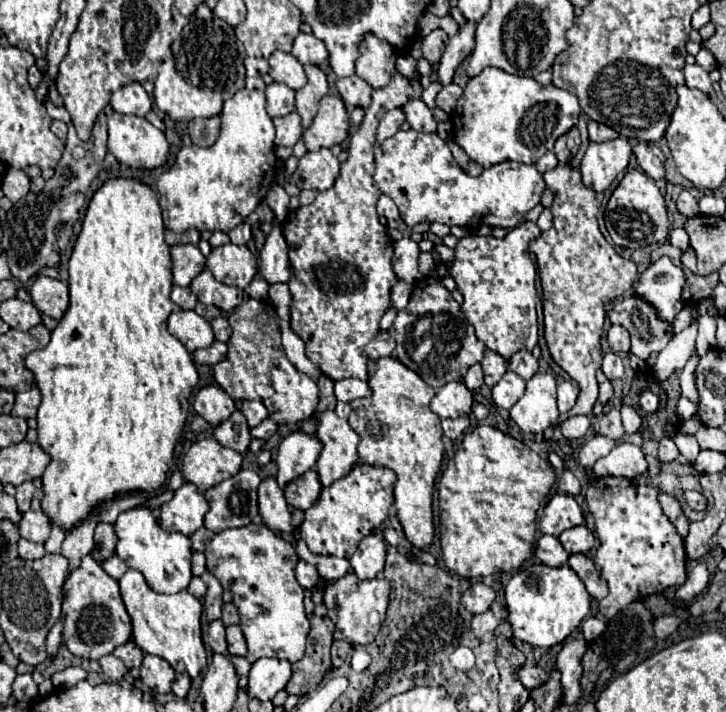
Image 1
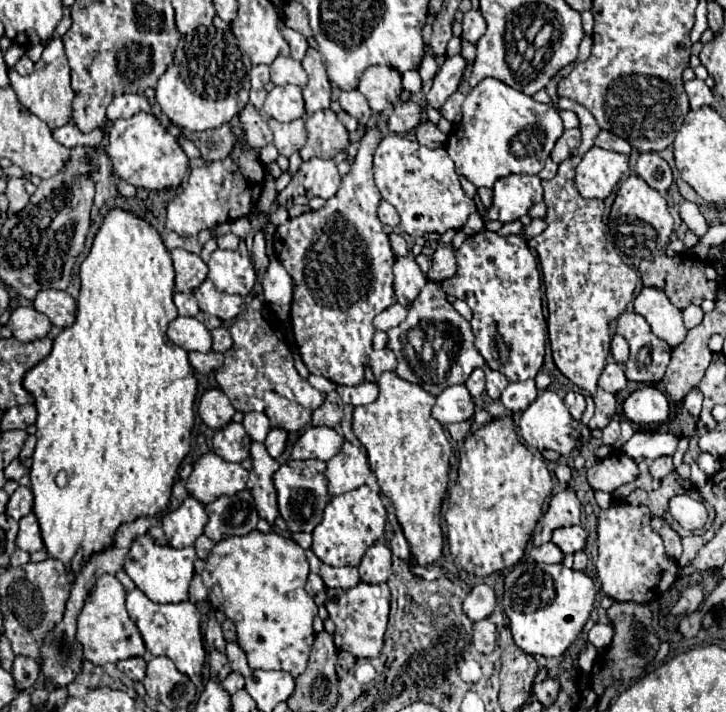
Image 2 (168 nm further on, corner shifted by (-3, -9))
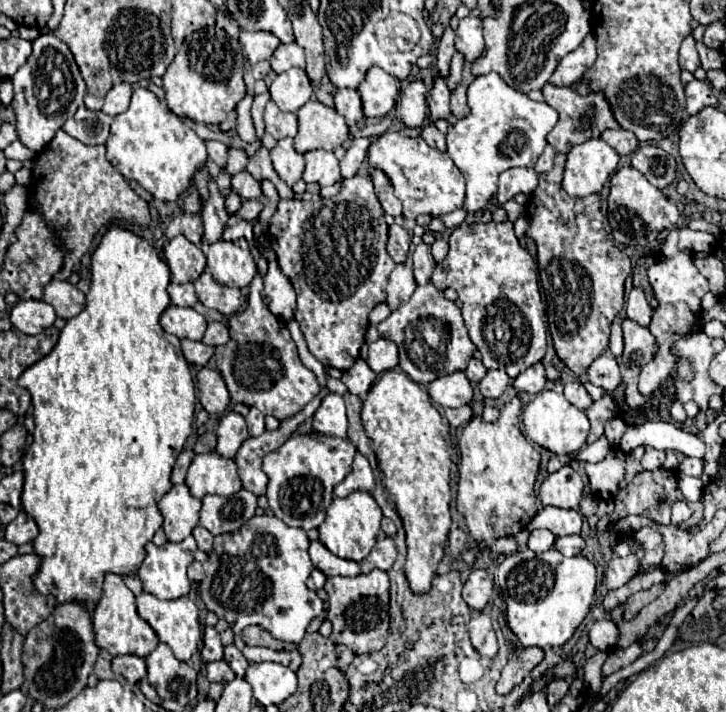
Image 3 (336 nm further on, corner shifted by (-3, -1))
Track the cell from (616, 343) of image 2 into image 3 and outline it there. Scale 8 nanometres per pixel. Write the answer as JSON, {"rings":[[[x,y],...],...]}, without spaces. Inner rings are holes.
{"rings":[[[613,323],[611,325],[611,341],[609,341],[609,351],[619,357],[623,353],[623,335],[621,335],[621,325]]]}

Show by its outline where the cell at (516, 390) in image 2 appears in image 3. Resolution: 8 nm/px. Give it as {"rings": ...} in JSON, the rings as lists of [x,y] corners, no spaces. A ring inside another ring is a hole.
{"rings":[[[537,363],[533,367],[529,367],[527,371],[523,371],[515,381],[513,381],[513,387],[517,391],[525,391],[525,393],[541,393],[545,389],[545,383],[547,383],[547,377],[545,377],[545,367],[543,363]]]}

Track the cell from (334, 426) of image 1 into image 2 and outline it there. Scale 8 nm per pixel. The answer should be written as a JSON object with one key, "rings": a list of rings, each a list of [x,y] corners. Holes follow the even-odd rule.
{"rings":[[[347,439],[343,441],[341,451],[327,461],[325,469],[331,495],[341,495],[365,485],[369,475],[371,469],[367,463],[367,455]]]}

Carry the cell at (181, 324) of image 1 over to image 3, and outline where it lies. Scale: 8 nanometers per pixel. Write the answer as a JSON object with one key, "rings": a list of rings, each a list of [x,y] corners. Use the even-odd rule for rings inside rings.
{"rings":[[[169,305],[161,319],[159,319],[161,327],[171,333],[171,335],[177,335],[179,339],[187,337],[191,341],[201,341],[205,329],[207,329],[207,321],[203,315],[199,315],[195,309],[191,307],[175,307],[175,305]]]}

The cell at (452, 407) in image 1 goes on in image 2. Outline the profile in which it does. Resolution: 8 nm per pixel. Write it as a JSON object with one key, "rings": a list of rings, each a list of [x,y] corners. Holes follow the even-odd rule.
{"rings":[[[465,385],[447,387],[433,405],[433,417],[441,425],[471,421],[473,419],[473,399]]]}

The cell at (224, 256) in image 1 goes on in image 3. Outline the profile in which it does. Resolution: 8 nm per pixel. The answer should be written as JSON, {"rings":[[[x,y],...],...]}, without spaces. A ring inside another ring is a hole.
{"rings":[[[217,241],[209,245],[207,269],[217,283],[239,289],[247,287],[257,273],[251,253],[231,241]]]}

